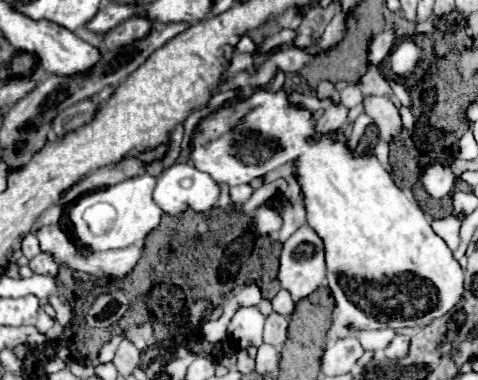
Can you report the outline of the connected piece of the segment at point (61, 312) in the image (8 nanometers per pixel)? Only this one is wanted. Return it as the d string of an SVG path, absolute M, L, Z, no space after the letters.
M51 295L49 303L53 306L56 312L57 321L63 326L67 326L74 317L73 310L71 310L70 304L63 303L58 296Z

